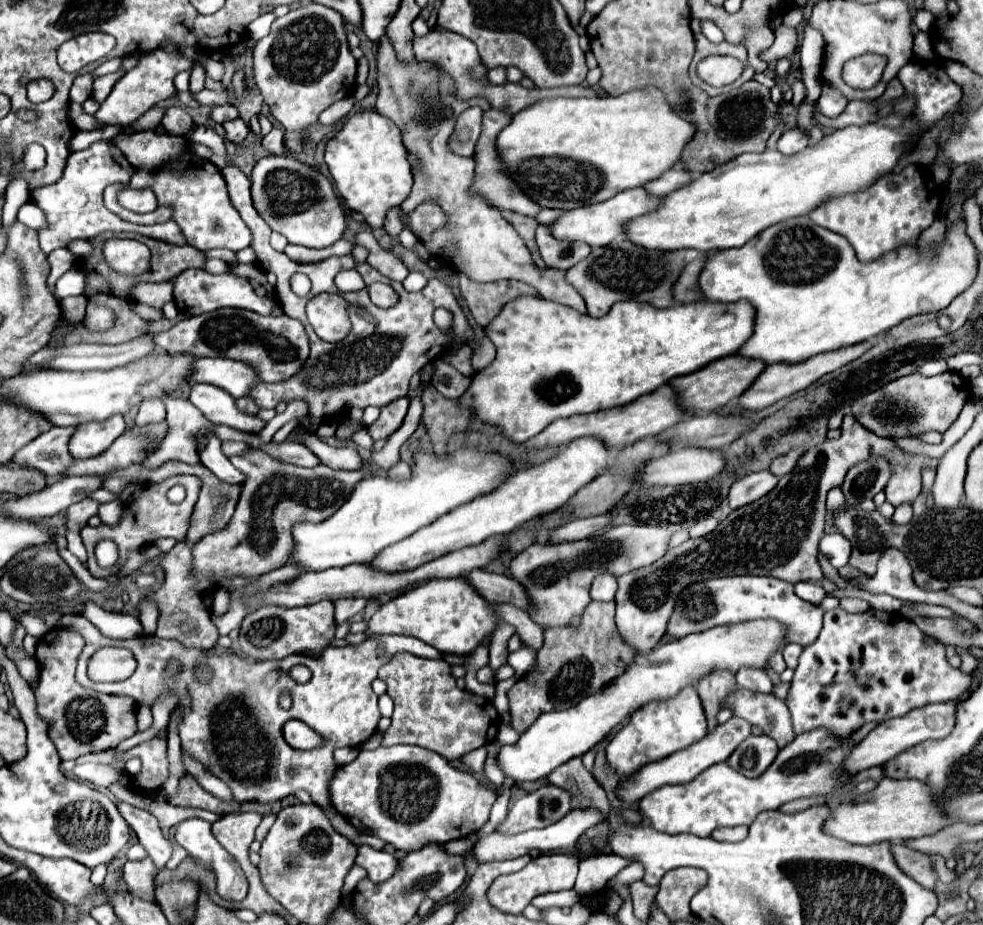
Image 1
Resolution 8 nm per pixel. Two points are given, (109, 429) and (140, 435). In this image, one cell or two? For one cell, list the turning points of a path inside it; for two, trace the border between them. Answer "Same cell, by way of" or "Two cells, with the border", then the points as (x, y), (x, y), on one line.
Two cells, with the border (76, 459), (86, 460), (87, 458), (99, 456), (99, 454), (108, 450), (109, 446), (117, 438), (120, 438), (127, 429)

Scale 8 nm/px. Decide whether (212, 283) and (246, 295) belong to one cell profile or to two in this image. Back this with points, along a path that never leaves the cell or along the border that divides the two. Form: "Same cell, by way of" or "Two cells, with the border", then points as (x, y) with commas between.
Same cell, by way of (229, 290)

